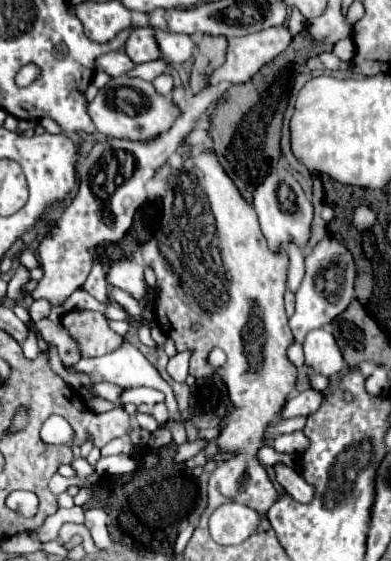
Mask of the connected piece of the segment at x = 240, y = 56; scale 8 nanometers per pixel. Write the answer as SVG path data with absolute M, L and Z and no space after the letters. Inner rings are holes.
M269 27L255 35L231 37L227 49L227 61L209 75L209 83L245 83L265 63L283 53L291 43L287 27Z

